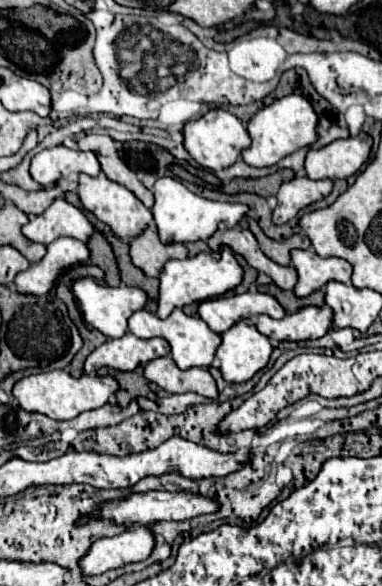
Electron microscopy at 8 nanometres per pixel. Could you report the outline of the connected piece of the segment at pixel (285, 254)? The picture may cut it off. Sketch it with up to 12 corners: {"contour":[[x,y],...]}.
{"contour":[[248,218],[262,252],[280,266],[290,264],[290,250],[308,248],[300,234],[276,242]]}

